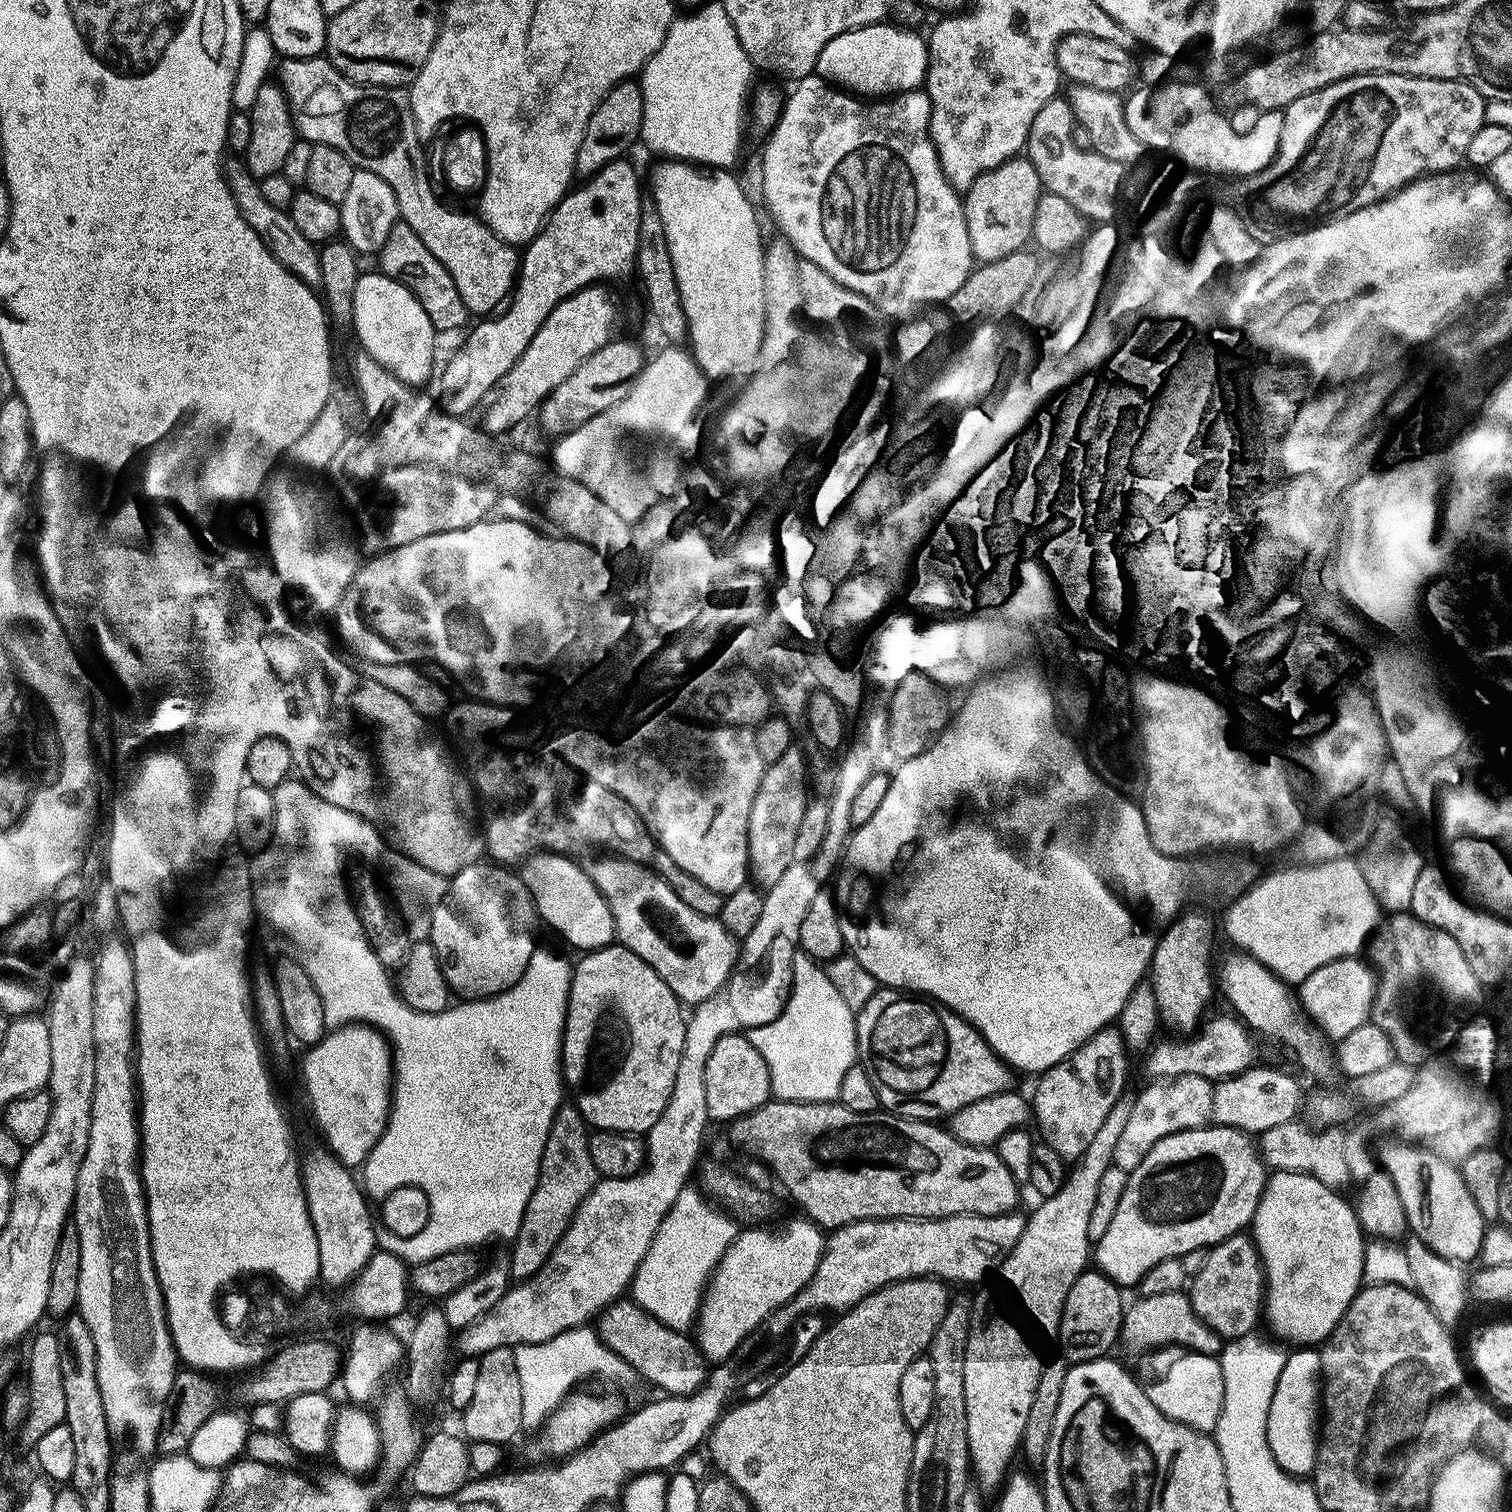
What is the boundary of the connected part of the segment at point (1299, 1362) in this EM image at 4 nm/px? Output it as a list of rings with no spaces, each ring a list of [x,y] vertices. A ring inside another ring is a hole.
[[[1302,1348],[1288,1356],[1279,1376],[1267,1420],[1268,1445],[1280,1466],[1295,1478],[1309,1477],[1316,1469],[1319,1448],[1320,1407],[1322,1404],[1322,1377],[1320,1352]]]

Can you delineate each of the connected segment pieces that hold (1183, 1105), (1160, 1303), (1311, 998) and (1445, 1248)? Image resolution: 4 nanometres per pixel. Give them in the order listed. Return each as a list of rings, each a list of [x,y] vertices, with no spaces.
[[[1183,1076],[1171,1082],[1152,1083],[1156,1084],[1150,1085],[1141,1096],[1135,1097],[1134,1114],[1130,1114],[1130,1123],[1126,1125],[1126,1134],[1122,1134],[1122,1138],[1118,1142],[1115,1167],[1126,1170],[1129,1174],[1138,1166],[1142,1166],[1146,1154],[1150,1154],[1150,1150],[1154,1150],[1154,1146],[1158,1146],[1158,1142],[1162,1142],[1179,1132],[1189,1132],[1191,1128],[1209,1127],[1210,1121],[1213,1119],[1215,1096],[1213,1081],[1201,1076]]]
[[[1184,1292],[1162,1294],[1158,1298],[1140,1298],[1137,1301],[1133,1308],[1131,1305],[1125,1311],[1122,1333],[1123,1343],[1128,1343],[1134,1351],[1147,1353],[1149,1350],[1160,1350],[1156,1348],[1168,1348],[1171,1344],[1177,1344],[1184,1348],[1180,1350],[1197,1352],[1203,1356],[1219,1357],[1223,1353],[1225,1341],[1214,1330],[1210,1330],[1202,1318],[1198,1318],[1191,1299]]]
[[[1353,958],[1330,962],[1317,970],[1298,987],[1298,1003],[1309,1021],[1329,1041],[1339,1042],[1350,1038],[1372,1017],[1376,1001],[1376,974],[1363,959]]]
[[[1411,1142],[1396,1143],[1400,1144],[1392,1144],[1385,1150],[1384,1164],[1402,1198],[1411,1235],[1443,1259],[1475,1261],[1484,1249],[1486,1222],[1474,1198],[1470,1198],[1470,1190],[1466,1190],[1463,1171],[1429,1148]]]

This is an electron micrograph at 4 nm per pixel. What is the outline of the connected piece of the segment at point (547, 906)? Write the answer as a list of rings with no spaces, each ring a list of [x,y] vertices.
[[[537,854],[523,865],[522,879],[532,894],[539,919],[543,923],[545,920],[566,943],[573,944],[580,954],[601,952],[617,943],[614,914],[587,871],[583,867],[580,869],[576,863],[575,859],[559,854]]]

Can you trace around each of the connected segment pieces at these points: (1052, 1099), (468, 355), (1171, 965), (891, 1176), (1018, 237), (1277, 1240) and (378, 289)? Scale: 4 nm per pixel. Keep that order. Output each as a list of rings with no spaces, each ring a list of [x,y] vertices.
[[[1119,1027],[1103,1028],[1078,1051],[1039,1077],[1034,1100],[1034,1118],[1040,1122],[1043,1143],[1052,1147],[1064,1161],[1079,1162],[1102,1131],[1106,1118],[1125,1095],[1130,1053]]]
[[[627,159],[616,160],[606,170],[591,177],[580,189],[564,197],[564,201],[553,210],[544,225],[543,232],[523,249],[520,262],[520,278],[516,282],[516,290],[506,310],[495,318],[485,319],[476,329],[467,333],[468,341],[452,356],[452,361],[444,368],[444,400],[443,407],[452,416],[463,418],[476,407],[483,405],[495,392],[496,387],[518,366],[518,358],[526,354],[530,342],[534,342],[534,334],[554,314],[554,310],[566,298],[583,288],[603,285],[604,280],[620,280],[623,276],[633,275],[637,267],[639,222],[642,218],[642,196],[640,196],[640,176],[636,168],[628,164]]]
[[[1190,912],[1181,915],[1180,919],[1161,935],[1160,945],[1156,947],[1150,965],[1150,983],[1154,998],[1158,1000],[1160,1018],[1163,1027],[1169,1028],[1172,1031],[1169,1033],[1172,1034],[1195,1033],[1209,1015],[1212,988],[1214,992],[1214,966],[1211,966],[1209,959],[1212,956],[1212,939],[1216,936],[1216,930],[1218,934],[1218,928],[1217,925],[1216,928],[1212,925],[1212,920],[1206,913]]]
[[[787,1100],[770,1102],[741,1120],[731,1121],[732,1140],[736,1144],[748,1144],[752,1152],[757,1152],[764,1159],[764,1164],[776,1175],[776,1180],[788,1191],[788,1196],[805,1212],[807,1219],[821,1230],[835,1230],[867,1220],[941,1220],[951,1216],[1006,1216],[1017,1211],[1020,1204],[1022,1184],[1006,1166],[996,1150],[979,1148],[962,1142],[951,1131],[940,1129],[941,1125],[926,1120],[907,1120],[901,1116],[885,1114],[883,1111],[855,1112],[845,1104],[790,1104]]]
[[[1027,158],[1008,160],[974,182],[963,201],[972,255],[980,264],[1002,262],[1002,258],[1010,258],[1010,254],[1029,247],[1041,193],[1038,170]]]
[[[1276,1172],[1269,1179],[1262,1202],[1258,1206],[1255,1218],[1252,1219],[1251,1235],[1256,1242],[1256,1249],[1260,1252],[1260,1261],[1266,1269],[1266,1324],[1269,1324],[1278,1335],[1290,1343],[1292,1346],[1320,1346],[1331,1336],[1333,1330],[1342,1322],[1346,1310],[1354,1302],[1354,1298],[1360,1293],[1364,1279],[1364,1260],[1366,1247],[1366,1233],[1361,1228],[1355,1207],[1344,1201],[1345,1197],[1339,1192],[1335,1192],[1330,1186],[1318,1182],[1318,1178],[1307,1176],[1301,1172]]]
[[[383,274],[376,276],[361,275],[354,297],[354,335],[360,339],[359,347],[368,352],[376,362],[381,363],[389,372],[396,375],[402,382],[413,386],[424,386],[436,368],[436,339],[438,333],[430,322],[430,314],[422,310],[422,302],[406,290],[397,280]]]

